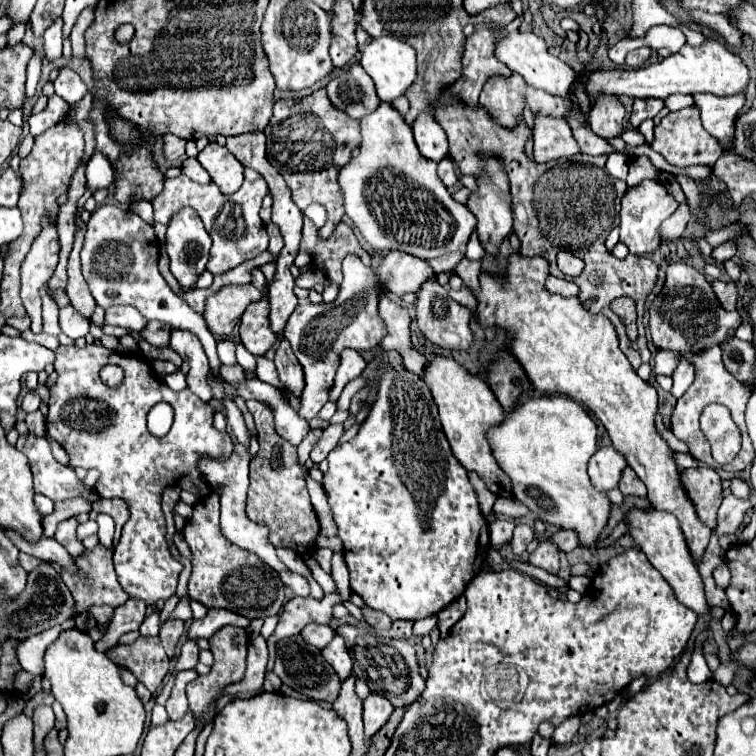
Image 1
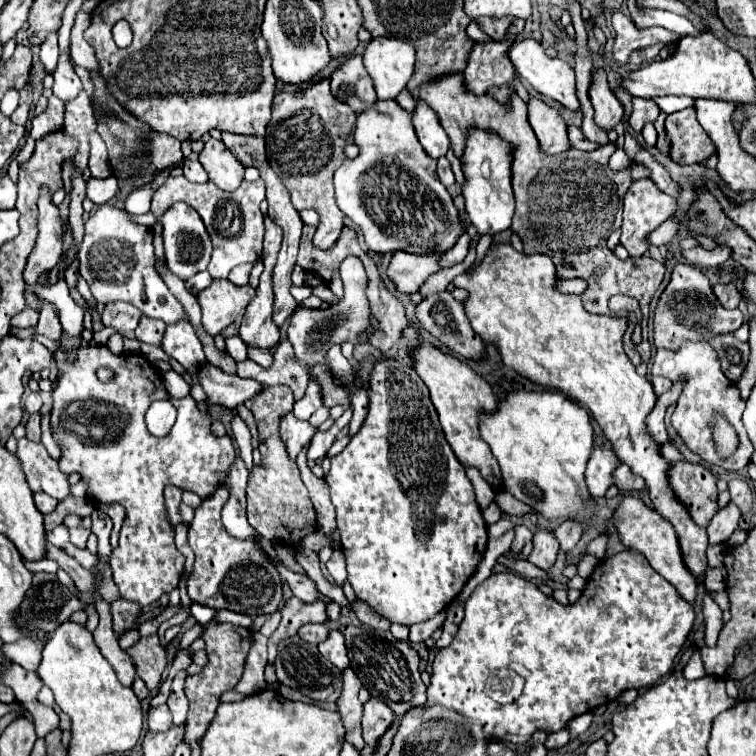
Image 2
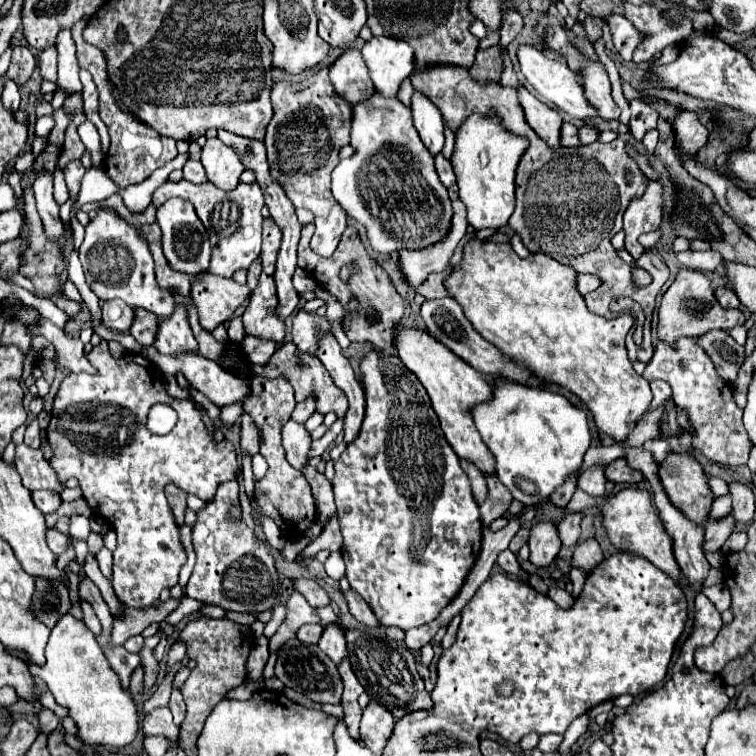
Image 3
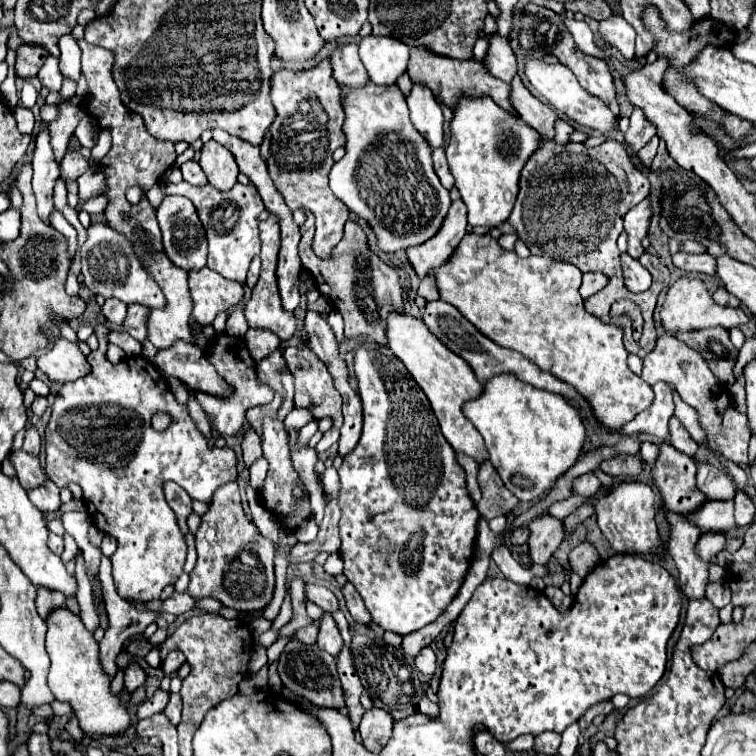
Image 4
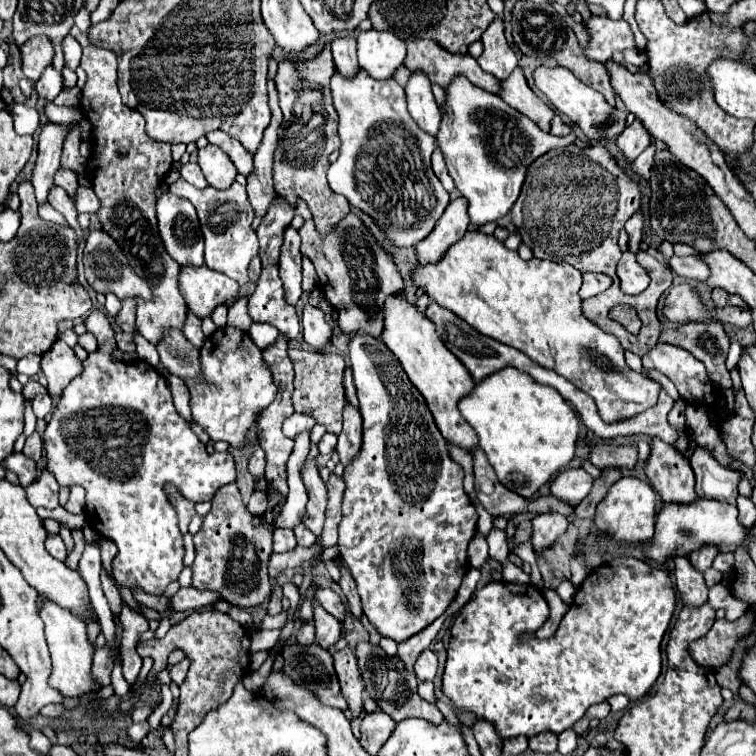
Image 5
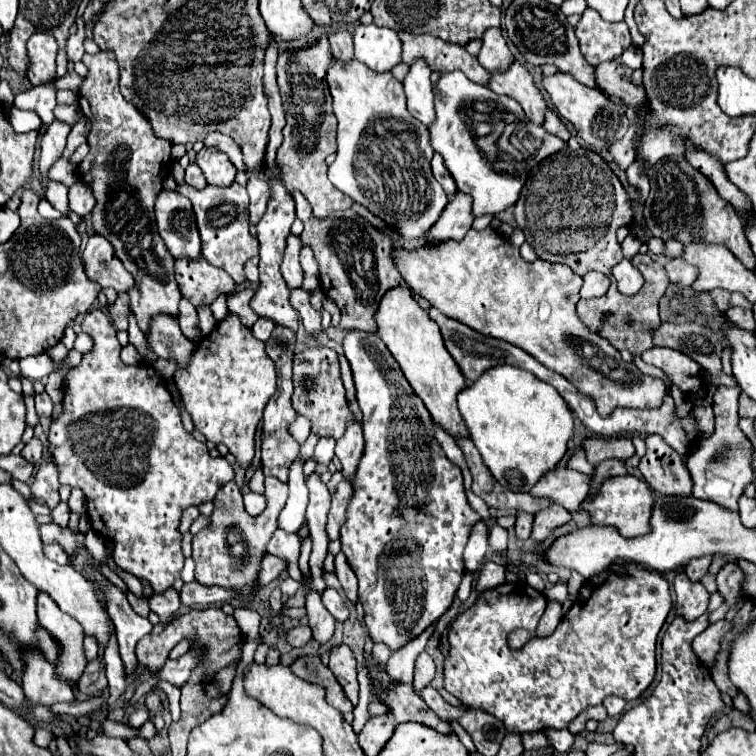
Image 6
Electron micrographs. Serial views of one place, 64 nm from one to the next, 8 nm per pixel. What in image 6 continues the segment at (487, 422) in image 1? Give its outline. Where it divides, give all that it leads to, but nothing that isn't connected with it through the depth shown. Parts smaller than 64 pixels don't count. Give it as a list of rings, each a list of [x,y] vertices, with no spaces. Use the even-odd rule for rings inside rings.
[[[406,284],[390,288],[382,296],[374,320],[378,326],[378,336],[382,338],[394,360],[400,364],[406,380],[410,382],[414,394],[428,408],[432,420],[438,422],[452,436],[454,432],[462,432],[462,436],[468,436],[464,420],[456,406],[456,394],[466,388],[466,380],[462,372],[458,372],[452,356],[446,352],[438,324],[434,324],[428,312],[418,306],[412,290]],[[450,428],[454,428],[454,432],[450,432]]]

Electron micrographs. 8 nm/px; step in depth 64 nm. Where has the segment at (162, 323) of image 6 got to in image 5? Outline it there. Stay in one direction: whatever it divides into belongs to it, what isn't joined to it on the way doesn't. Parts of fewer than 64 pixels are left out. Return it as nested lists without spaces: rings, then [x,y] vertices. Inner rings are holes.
[[[168,328],[156,344],[160,362],[180,378],[198,376],[198,348],[194,348],[178,328]]]

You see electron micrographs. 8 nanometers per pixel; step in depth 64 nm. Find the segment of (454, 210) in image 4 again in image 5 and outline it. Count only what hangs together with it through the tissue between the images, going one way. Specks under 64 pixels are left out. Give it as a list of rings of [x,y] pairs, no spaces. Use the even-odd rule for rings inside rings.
[[[464,196],[454,198],[448,206],[434,230],[416,246],[418,262],[436,262],[444,256],[446,248],[454,242],[462,240],[470,224],[468,216],[468,200]]]

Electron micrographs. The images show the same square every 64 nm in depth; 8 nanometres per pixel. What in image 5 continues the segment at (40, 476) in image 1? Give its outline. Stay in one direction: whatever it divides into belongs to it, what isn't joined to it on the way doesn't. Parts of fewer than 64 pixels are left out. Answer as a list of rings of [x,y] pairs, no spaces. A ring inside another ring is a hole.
[[[10,454],[10,456],[6,456],[6,460],[2,462],[2,466],[8,468],[8,470],[12,470],[20,478],[20,486],[22,488],[30,486],[34,482],[34,478],[38,476],[36,462],[32,458],[26,458],[24,454]]]

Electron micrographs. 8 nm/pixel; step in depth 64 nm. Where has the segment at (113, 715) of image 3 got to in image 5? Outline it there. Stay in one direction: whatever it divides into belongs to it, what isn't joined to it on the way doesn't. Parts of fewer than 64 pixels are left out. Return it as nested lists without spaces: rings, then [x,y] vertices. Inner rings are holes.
[[[44,600],[40,608],[40,618],[46,626],[46,640],[52,656],[52,674],[50,674],[50,686],[58,688],[64,696],[82,696],[88,692],[96,692],[98,684],[90,678],[90,664],[94,646],[86,640],[86,624],[78,620],[78,616],[70,616],[70,612],[58,608],[54,602]]]

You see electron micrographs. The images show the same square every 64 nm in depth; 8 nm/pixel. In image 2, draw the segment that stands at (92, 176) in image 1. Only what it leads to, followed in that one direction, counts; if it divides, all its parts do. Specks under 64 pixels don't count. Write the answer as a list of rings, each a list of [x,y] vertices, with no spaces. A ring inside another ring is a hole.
[[[88,132],[88,142],[90,142],[90,174],[96,178],[106,178],[112,174],[110,164],[108,164],[108,152],[106,152],[106,144],[100,138],[98,132]]]

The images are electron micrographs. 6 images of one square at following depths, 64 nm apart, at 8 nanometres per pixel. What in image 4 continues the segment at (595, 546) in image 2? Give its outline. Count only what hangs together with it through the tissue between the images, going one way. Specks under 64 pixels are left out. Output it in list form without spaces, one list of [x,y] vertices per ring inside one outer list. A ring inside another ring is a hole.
[[[582,542],[570,552],[570,568],[582,578],[587,576],[598,562],[600,562],[600,556],[588,542]]]

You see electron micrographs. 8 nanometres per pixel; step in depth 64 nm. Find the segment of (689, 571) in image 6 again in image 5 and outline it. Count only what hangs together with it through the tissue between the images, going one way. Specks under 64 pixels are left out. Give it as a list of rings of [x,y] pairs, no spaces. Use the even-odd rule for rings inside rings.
[[[702,548],[702,552],[694,552],[694,556],[690,556],[690,564],[698,570],[698,572],[706,572],[712,566],[712,560],[716,558],[718,548]]]

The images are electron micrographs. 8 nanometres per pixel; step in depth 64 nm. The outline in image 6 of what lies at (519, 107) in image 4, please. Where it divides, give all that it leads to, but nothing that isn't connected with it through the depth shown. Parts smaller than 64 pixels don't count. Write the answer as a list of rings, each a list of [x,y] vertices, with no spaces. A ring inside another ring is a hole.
[[[514,60],[508,66],[508,70],[494,72],[488,80],[488,88],[496,94],[512,96],[522,106],[522,110],[526,112],[526,116],[532,122],[542,124],[542,116],[546,112],[546,102],[544,102],[540,90],[536,88],[530,72],[520,62]]]

